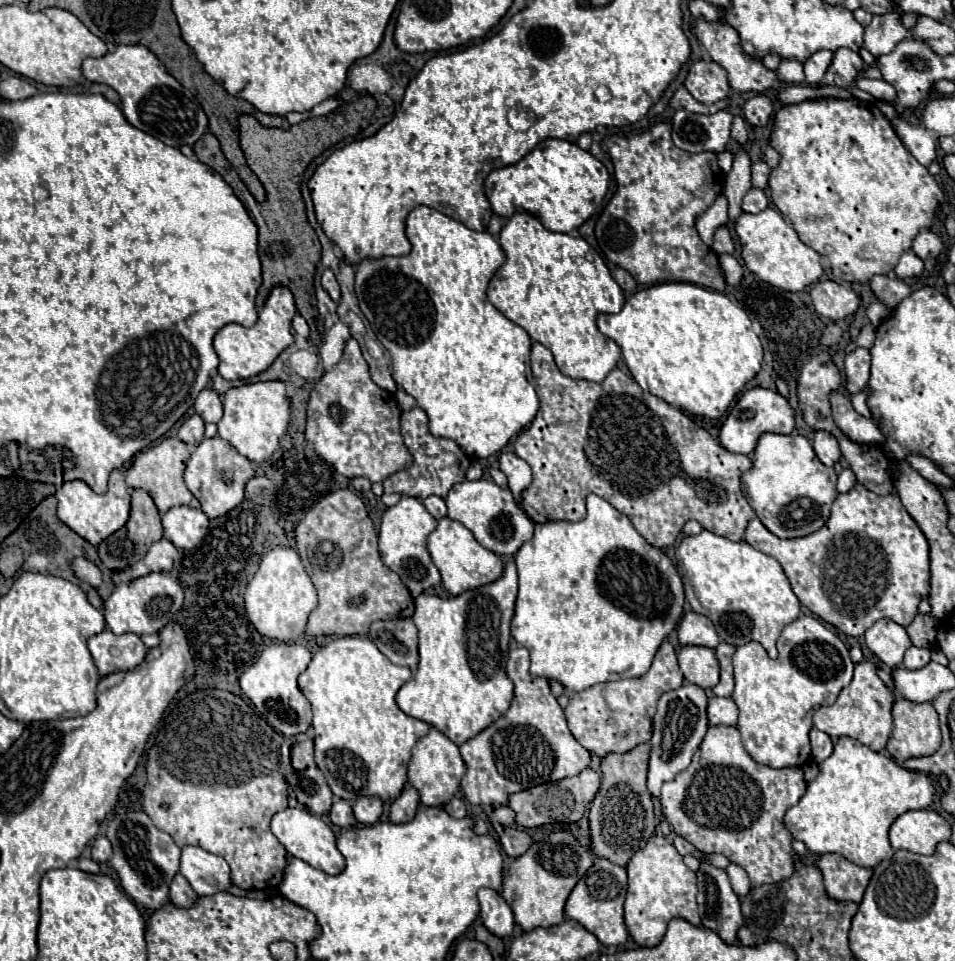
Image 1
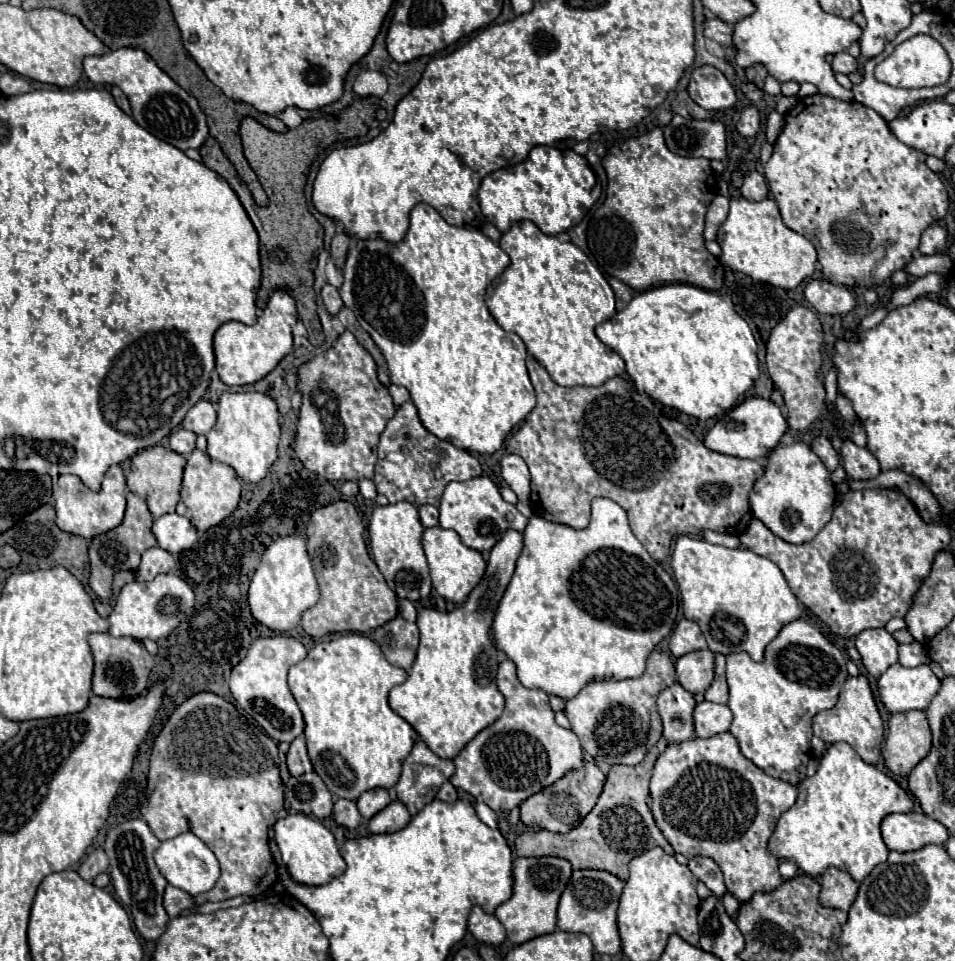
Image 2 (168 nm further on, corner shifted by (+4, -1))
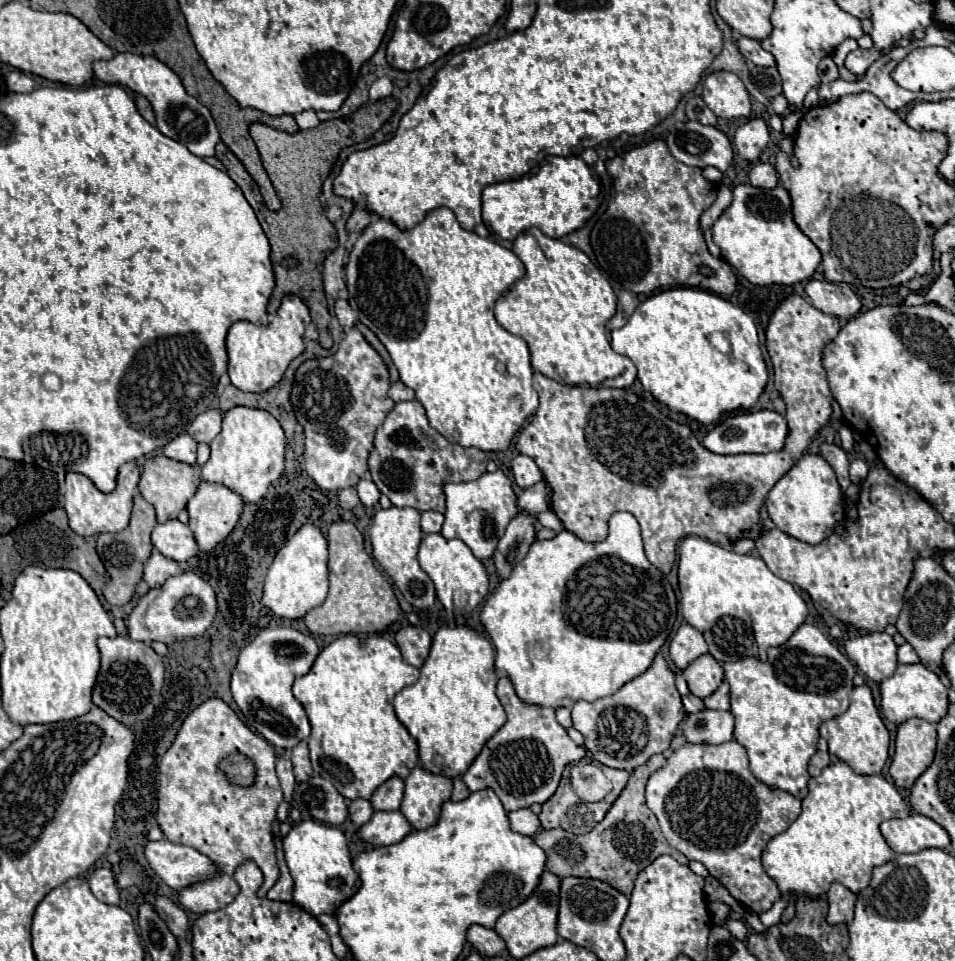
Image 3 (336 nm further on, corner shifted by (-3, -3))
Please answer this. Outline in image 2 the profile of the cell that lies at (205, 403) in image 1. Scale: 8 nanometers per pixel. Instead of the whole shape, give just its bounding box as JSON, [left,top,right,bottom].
[182,401,216,435]

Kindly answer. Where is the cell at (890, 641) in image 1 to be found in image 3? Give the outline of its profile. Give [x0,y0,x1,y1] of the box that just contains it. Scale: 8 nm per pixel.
[845,633,897,681]

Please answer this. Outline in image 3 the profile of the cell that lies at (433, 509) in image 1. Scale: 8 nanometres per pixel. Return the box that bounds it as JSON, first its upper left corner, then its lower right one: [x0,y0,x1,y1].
[421,511,443,533]

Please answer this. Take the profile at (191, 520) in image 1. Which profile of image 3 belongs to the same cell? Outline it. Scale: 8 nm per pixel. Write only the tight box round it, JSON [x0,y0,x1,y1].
[151,519,199,563]

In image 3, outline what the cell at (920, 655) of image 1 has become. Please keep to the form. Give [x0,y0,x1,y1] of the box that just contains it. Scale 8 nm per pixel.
[899,643,919,663]

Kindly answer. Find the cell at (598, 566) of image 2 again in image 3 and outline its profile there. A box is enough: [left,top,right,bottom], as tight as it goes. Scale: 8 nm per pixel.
[481,511,675,709]

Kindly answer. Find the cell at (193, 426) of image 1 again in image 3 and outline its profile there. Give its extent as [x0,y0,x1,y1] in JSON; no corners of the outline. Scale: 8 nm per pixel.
[163,433,197,465]

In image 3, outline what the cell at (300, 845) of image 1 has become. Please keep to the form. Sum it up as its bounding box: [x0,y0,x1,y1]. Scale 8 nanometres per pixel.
[283,819,359,917]

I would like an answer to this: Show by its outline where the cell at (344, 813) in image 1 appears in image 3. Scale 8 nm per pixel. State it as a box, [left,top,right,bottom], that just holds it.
[349,799,373,827]

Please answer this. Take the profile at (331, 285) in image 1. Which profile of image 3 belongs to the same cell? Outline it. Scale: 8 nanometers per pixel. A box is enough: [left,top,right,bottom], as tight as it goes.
[335,299,357,327]

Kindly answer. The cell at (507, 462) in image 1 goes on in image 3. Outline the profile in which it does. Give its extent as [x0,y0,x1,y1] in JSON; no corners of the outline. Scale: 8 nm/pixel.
[511,455,543,489]

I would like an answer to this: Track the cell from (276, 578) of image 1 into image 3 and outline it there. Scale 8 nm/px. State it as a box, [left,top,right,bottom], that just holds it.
[263,525,327,619]

